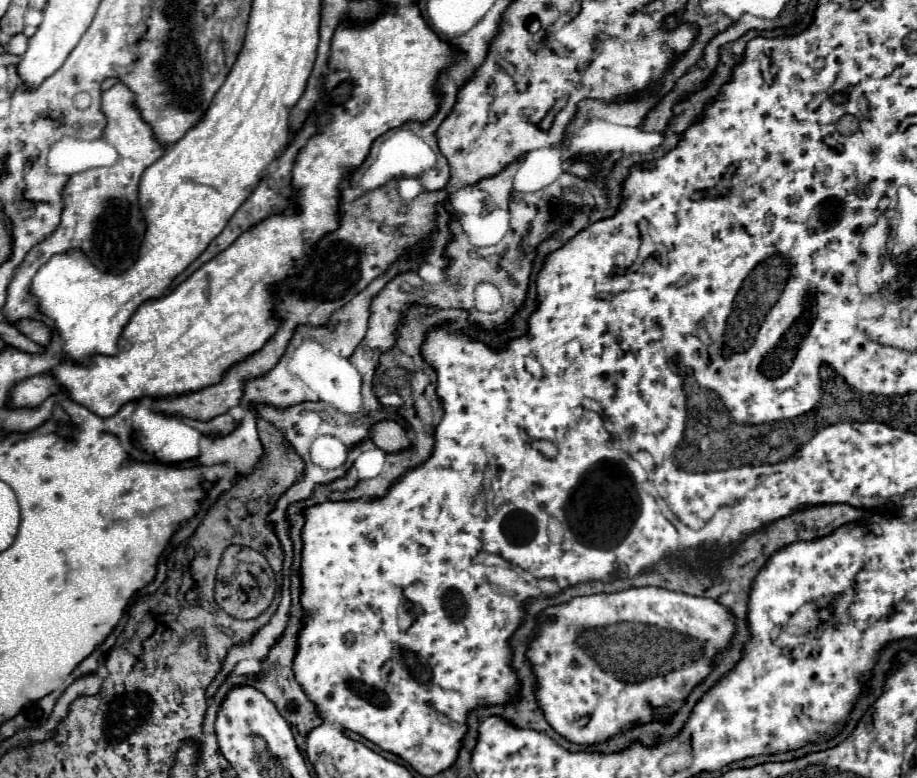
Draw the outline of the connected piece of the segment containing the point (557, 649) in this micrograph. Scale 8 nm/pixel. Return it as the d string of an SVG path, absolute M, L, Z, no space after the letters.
M631 588L627 592L617 592L617 594L599 594L599 596L583 596L583 598L573 598L567 604L561 606L553 606L547 608L545 614L551 618L549 624L543 624L541 634L533 640L527 656L535 668L537 674L537 700L541 710L545 712L547 722L553 726L553 730L557 734L561 734L563 738L567 738L573 744L579 746L595 746L595 744L603 744L613 736L621 736L627 730L635 728L637 724L645 724L651 720L659 720L659 722L667 722L675 710L679 710L685 700L689 698L691 690L701 684L715 668L715 662L719 658L719 652L731 644L735 632L737 632L737 620L733 616L733 612L729 612L729 608L725 608L723 604L717 604L717 600L711 598L697 598L697 596L687 596L681 592L669 592L663 588Z

